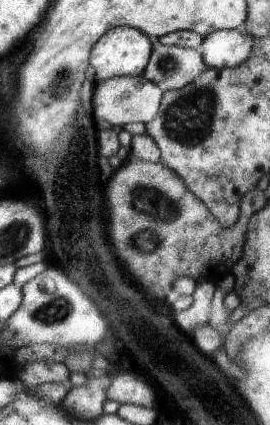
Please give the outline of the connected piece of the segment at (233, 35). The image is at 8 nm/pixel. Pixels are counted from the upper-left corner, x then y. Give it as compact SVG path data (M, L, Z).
M244 24L231 29L218 29L203 37L197 46L206 67L223 69L238 66L246 60L253 36L244 30Z

